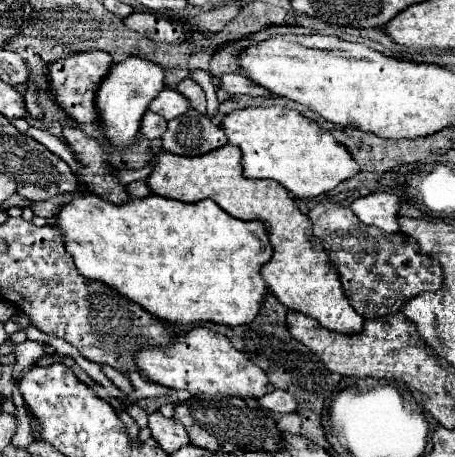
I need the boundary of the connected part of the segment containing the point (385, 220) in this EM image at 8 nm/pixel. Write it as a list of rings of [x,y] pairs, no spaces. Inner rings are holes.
[[[375,192],[351,202],[351,210],[355,216],[367,224],[381,228],[383,232],[399,232],[397,212],[399,212],[399,198],[389,192]]]

